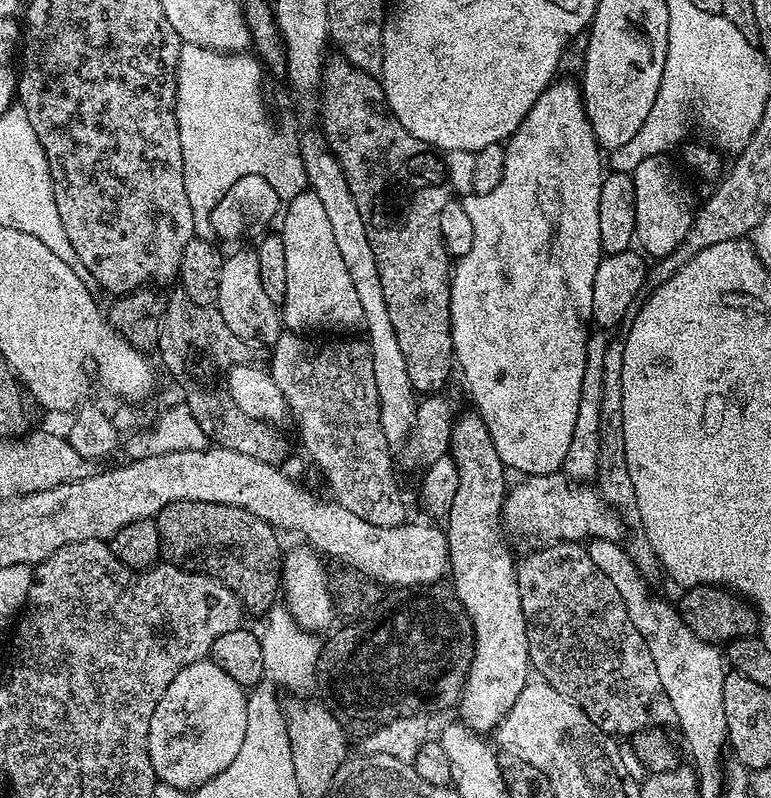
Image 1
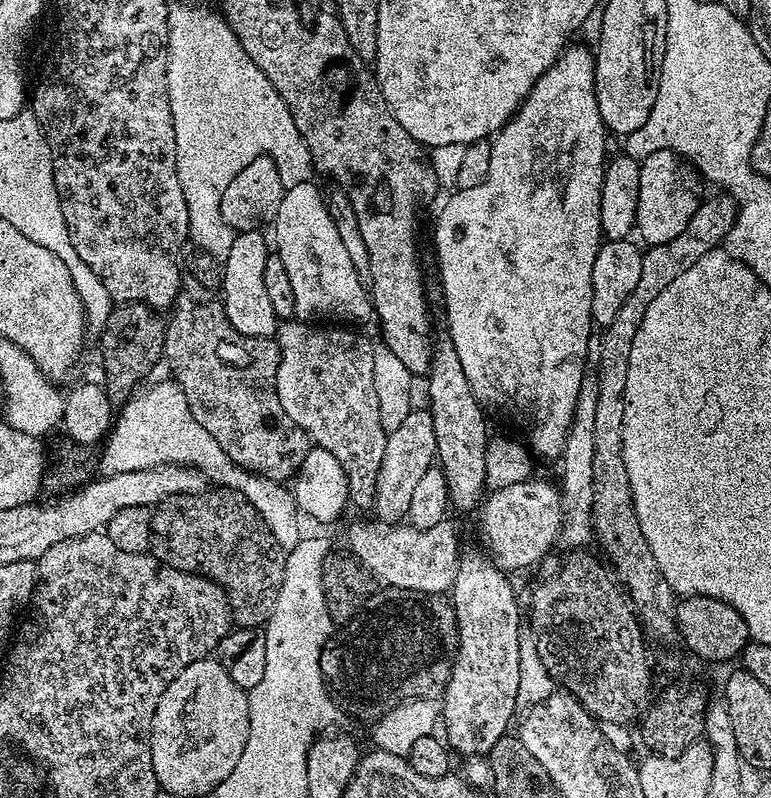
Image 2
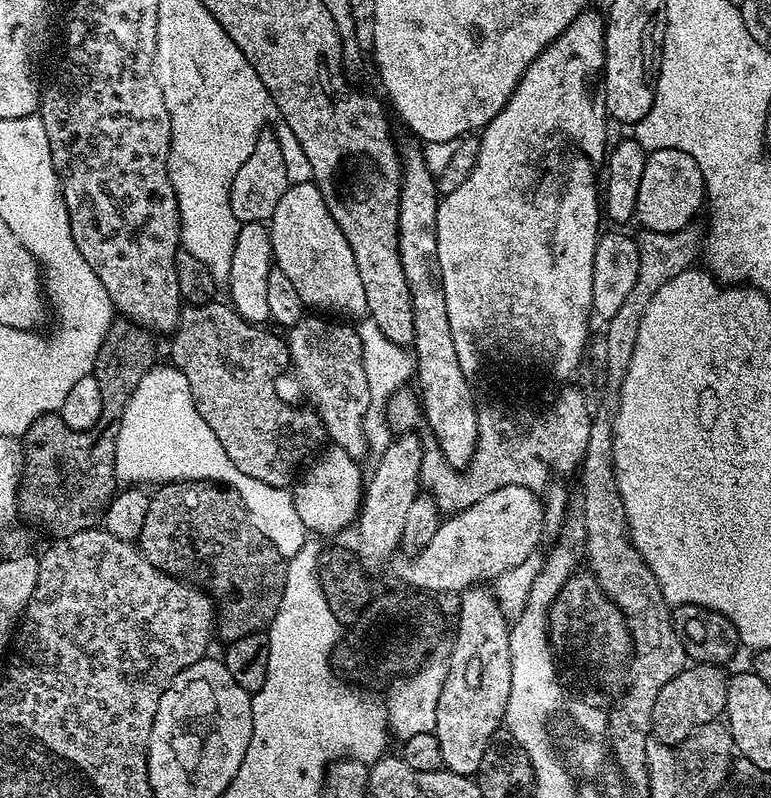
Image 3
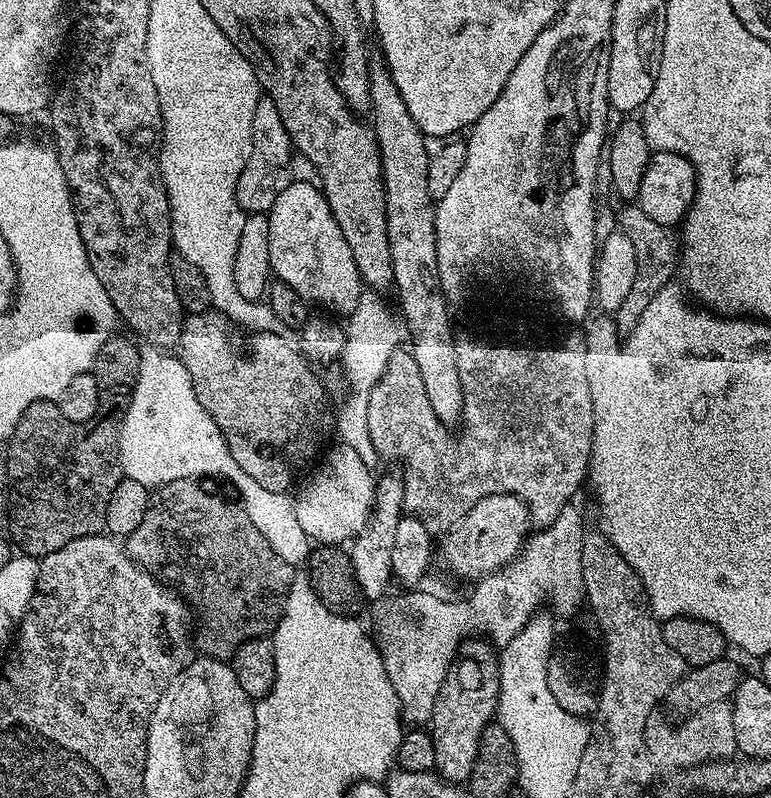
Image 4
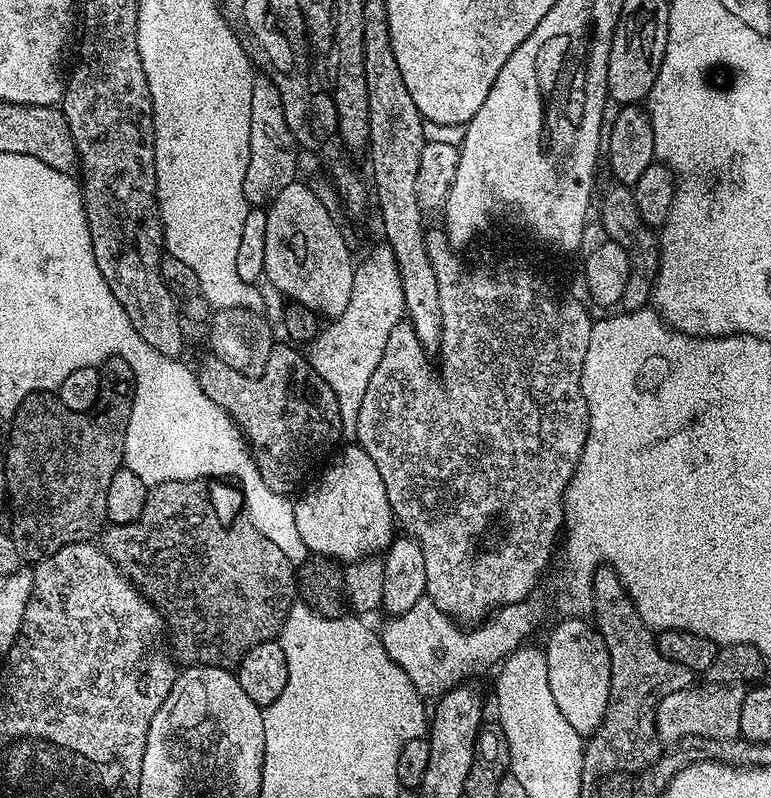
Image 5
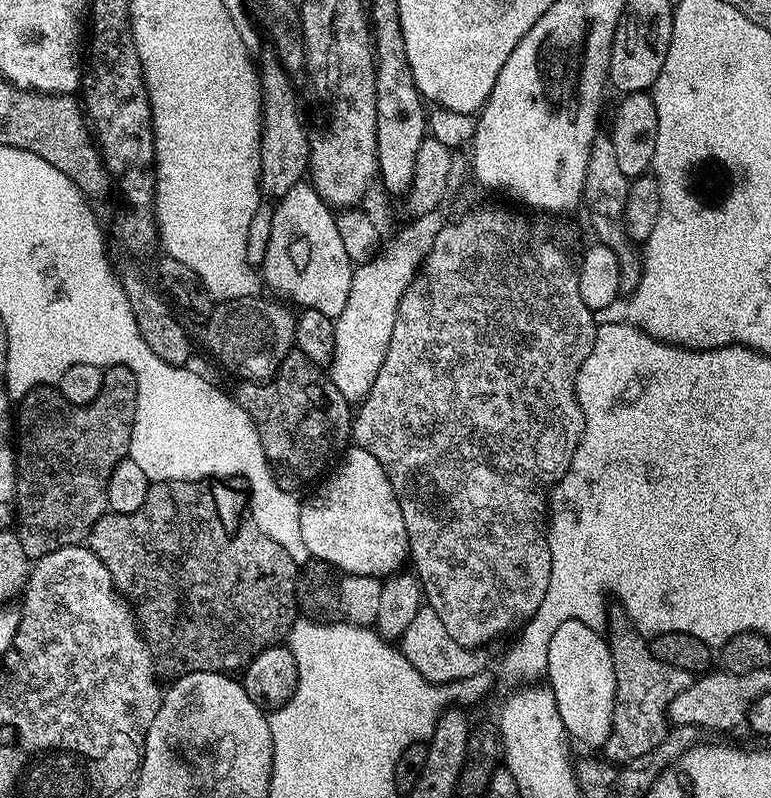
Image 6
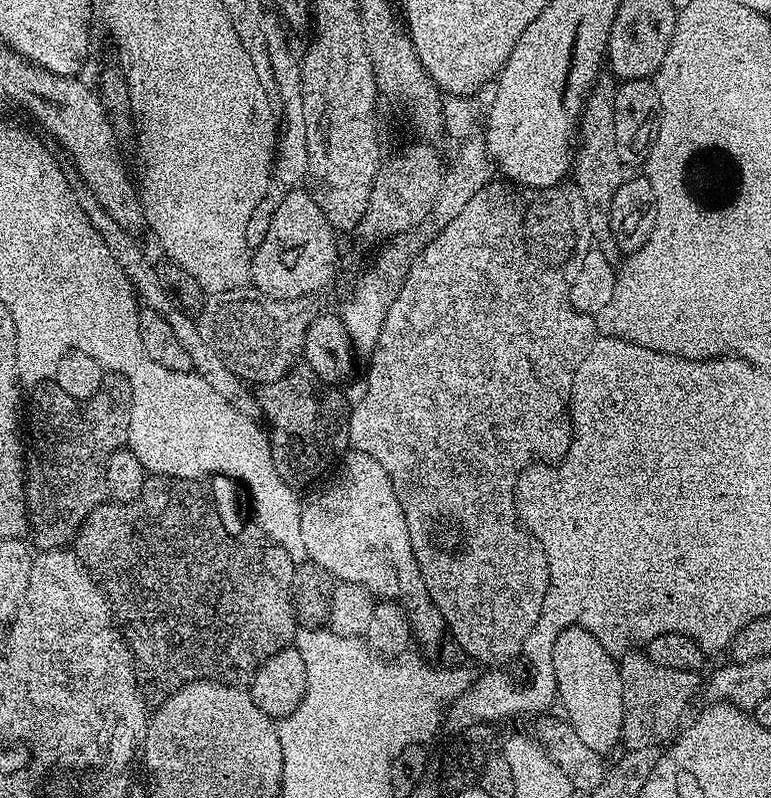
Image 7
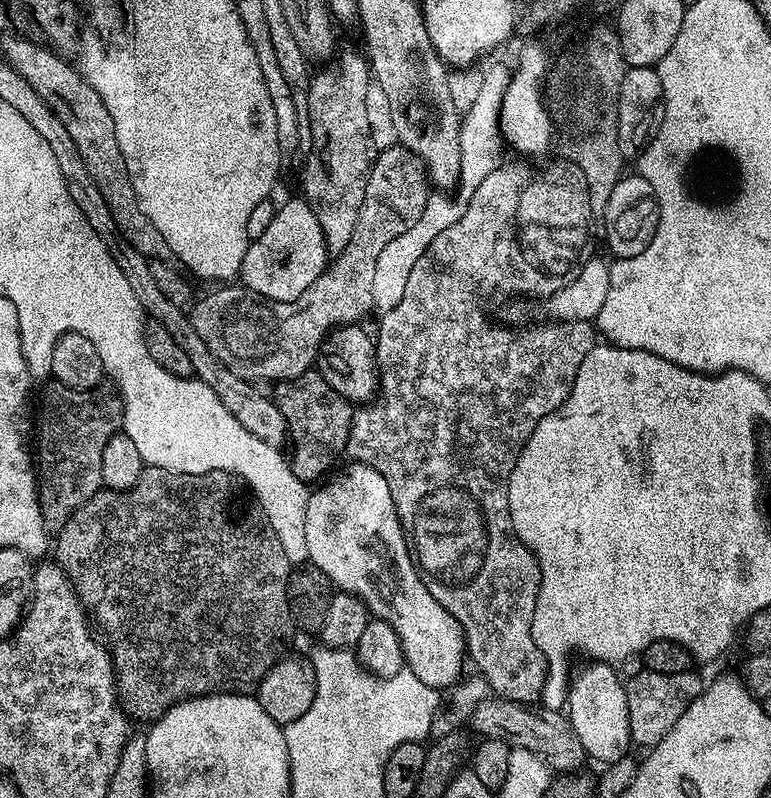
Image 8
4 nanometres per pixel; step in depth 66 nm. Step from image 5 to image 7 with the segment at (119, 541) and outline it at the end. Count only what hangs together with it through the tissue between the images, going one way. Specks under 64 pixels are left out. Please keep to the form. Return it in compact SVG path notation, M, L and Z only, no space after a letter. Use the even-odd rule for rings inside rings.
M152 480L147 487L142 486L142 494L137 500L125 504L119 502L105 502L99 504L88 515L86 522L78 530L74 541L74 551L88 571L98 577L107 597L112 605L112 615L122 629L128 647L132 649L133 657L138 661L138 676L142 681L142 688L153 701L159 702L167 696L173 696L178 689L195 680L215 680L217 684L243 685L251 681L252 675L269 660L278 650L289 647L295 641L298 631L296 611L292 609L292 579L296 573L296 564L290 554L278 550L268 552L268 564L234 564L232 568L222 568L216 564L216 548L202 548L200 544L200 494L199 482L190 484L188 481Z

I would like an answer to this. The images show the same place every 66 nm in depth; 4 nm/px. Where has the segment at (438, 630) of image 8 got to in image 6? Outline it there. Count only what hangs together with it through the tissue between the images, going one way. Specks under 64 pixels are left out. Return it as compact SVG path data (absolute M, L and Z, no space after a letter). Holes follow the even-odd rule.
M349 447L339 460L323 477L324 485L308 501L305 499L300 506L302 542L306 542L309 557L324 560L341 573L353 576L387 578L399 573L403 569L400 567L403 564L407 565L410 560L408 535L406 522L402 518L402 506L398 506L396 491L386 470L382 470L378 458L374 458L370 450L365 448Z

